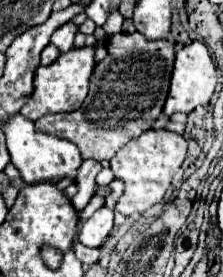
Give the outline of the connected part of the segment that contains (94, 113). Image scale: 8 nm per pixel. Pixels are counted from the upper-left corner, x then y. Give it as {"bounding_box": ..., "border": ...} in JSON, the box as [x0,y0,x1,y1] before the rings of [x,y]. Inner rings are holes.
{"bounding_box":[36,32,174,160],"border":[[[140,32],[114,34],[106,42],[108,56],[96,64],[90,78],[90,92],[78,110],[64,114],[48,114],[36,120],[36,128],[44,134],[74,142],[82,158],[112,160],[114,154],[140,136],[146,128],[152,128],[156,118],[162,114],[172,62],[174,62],[174,40],[146,40]]]}

